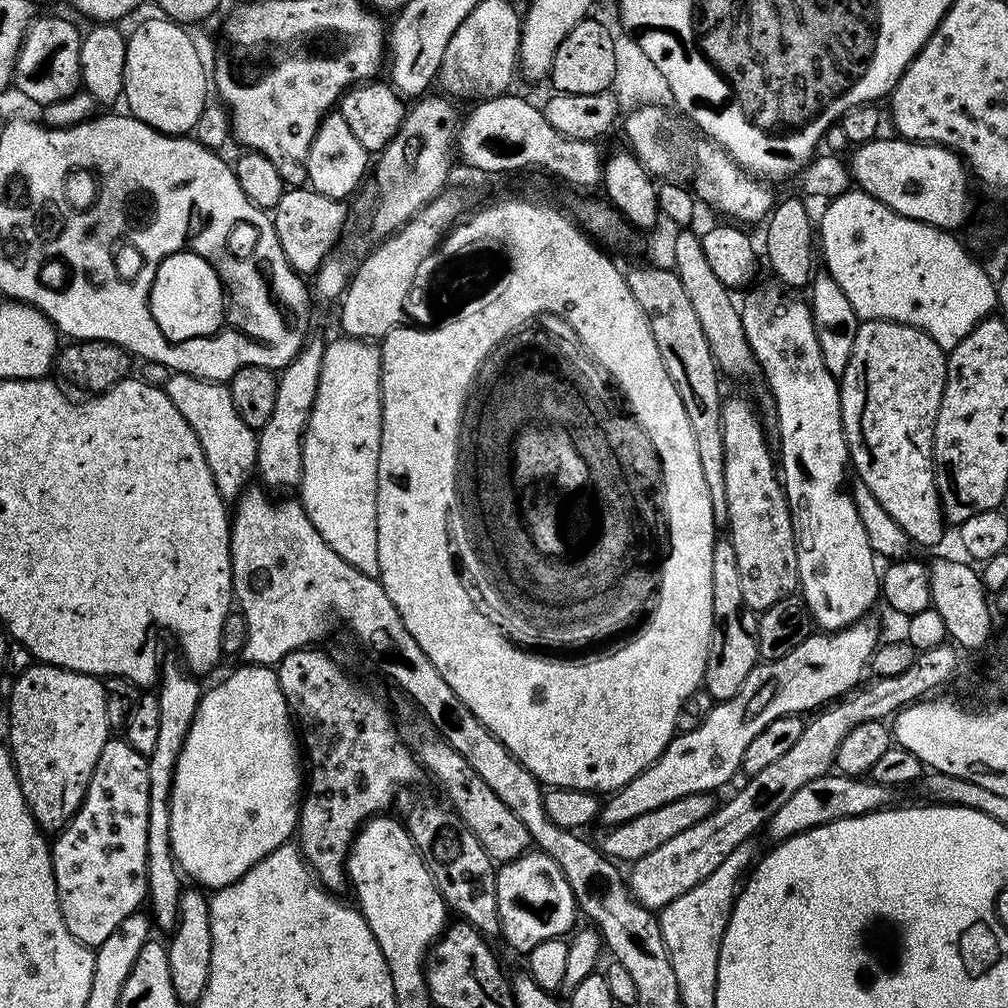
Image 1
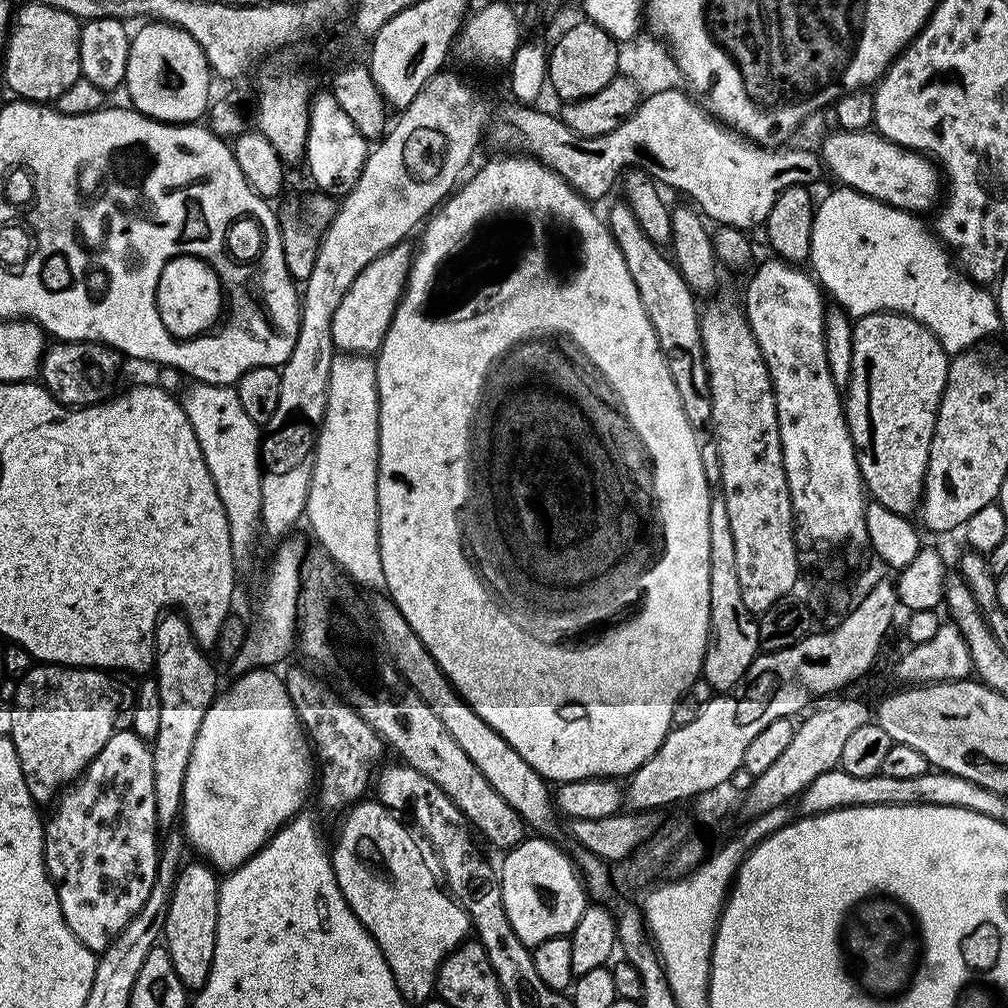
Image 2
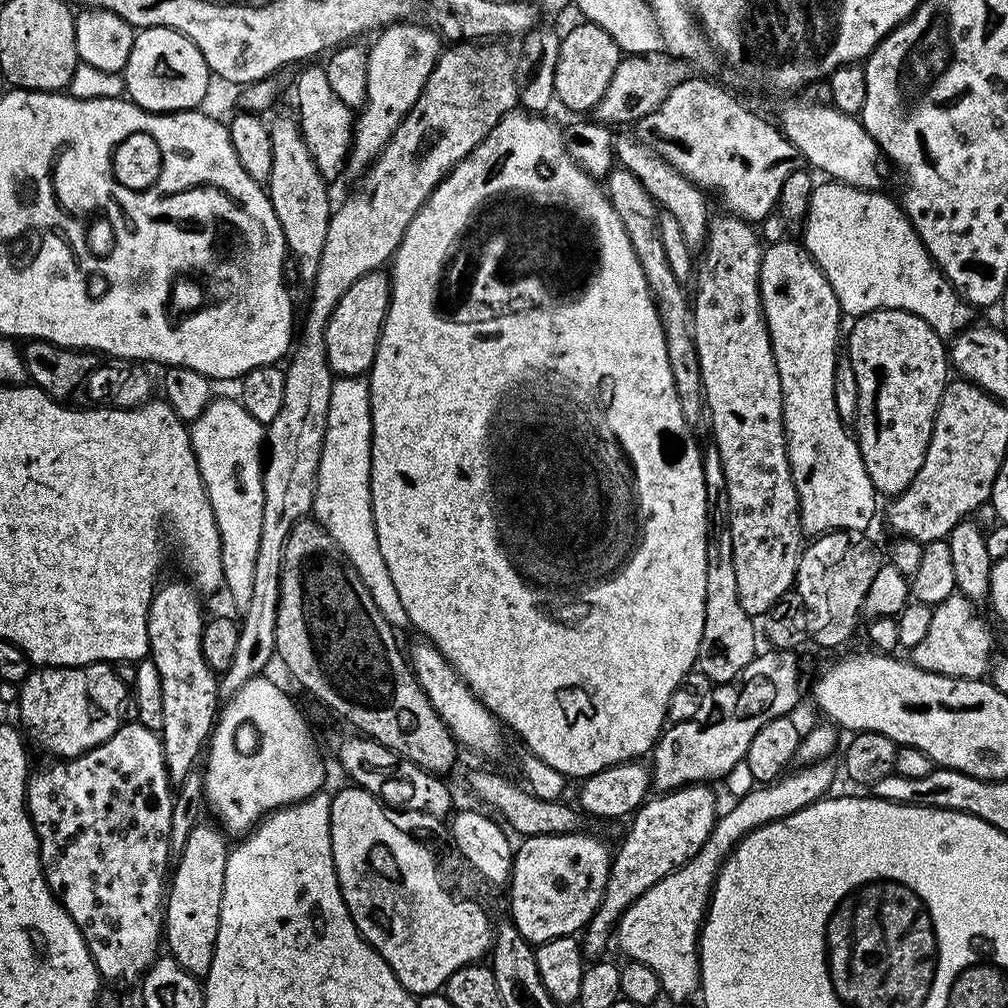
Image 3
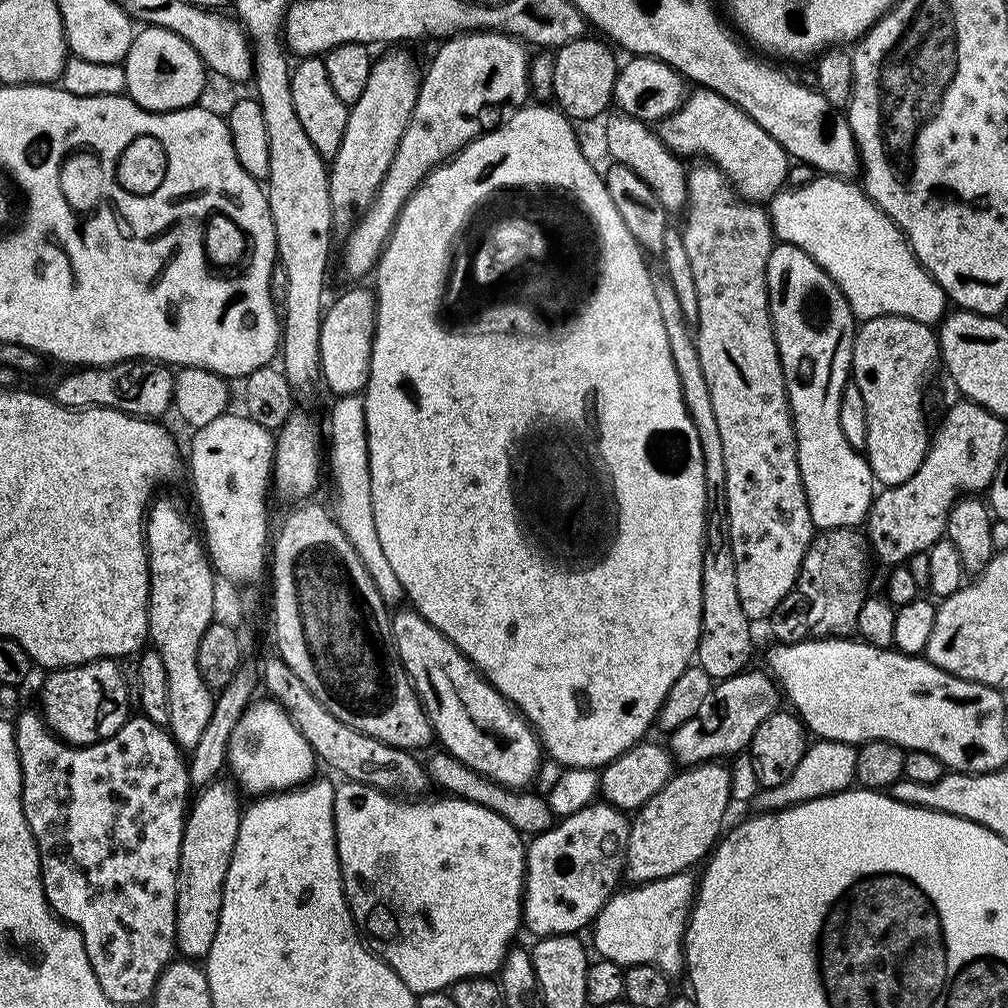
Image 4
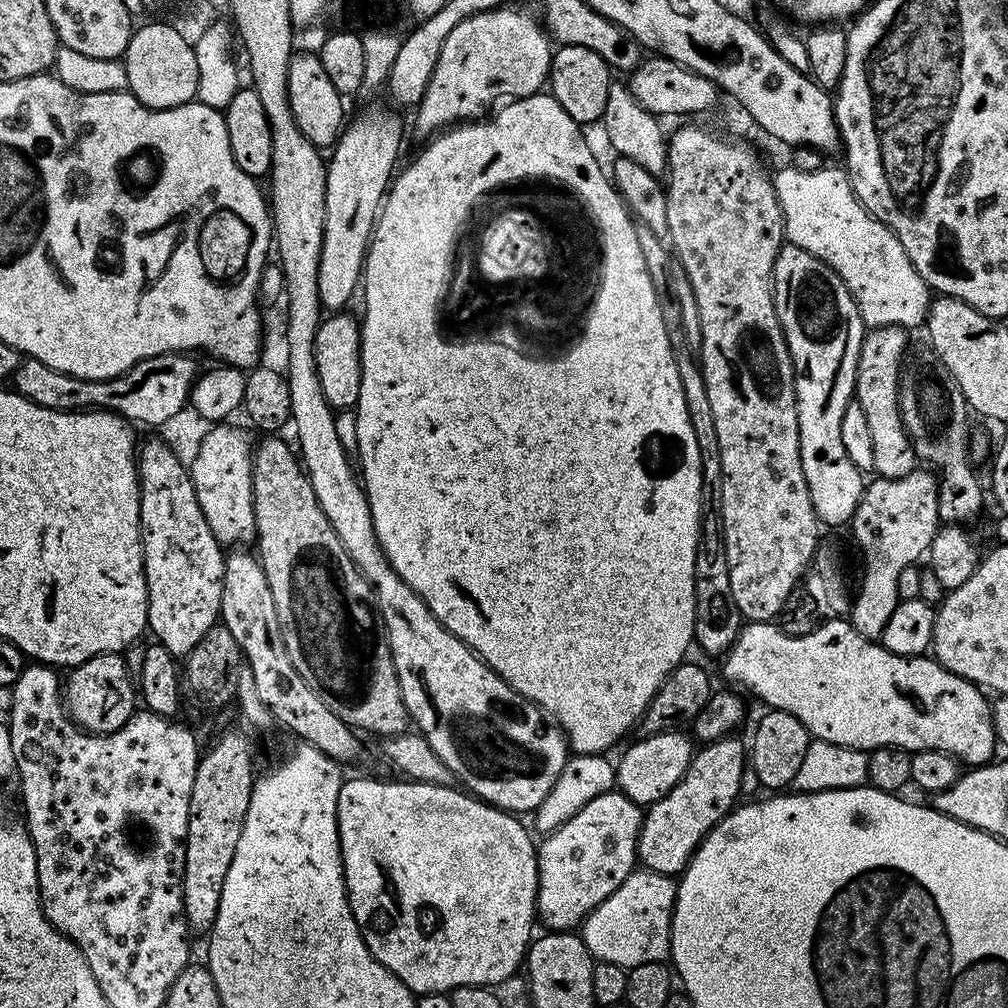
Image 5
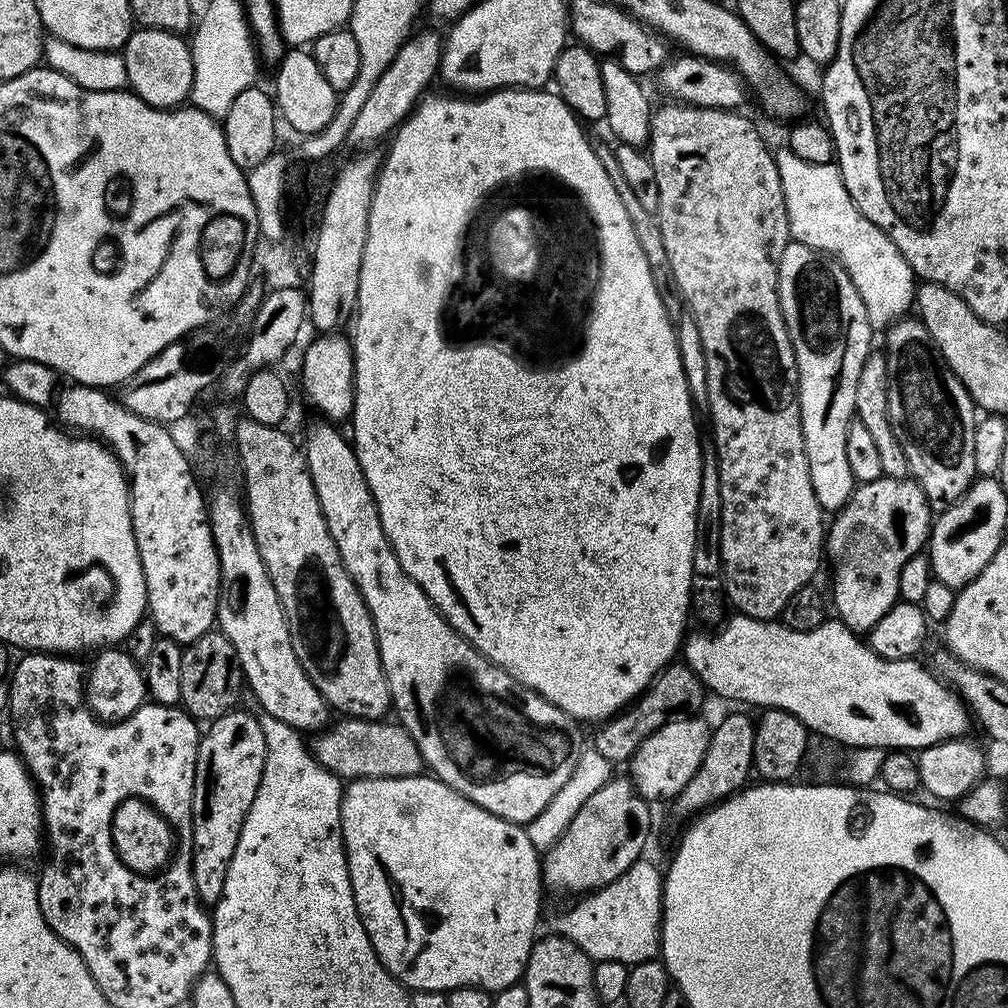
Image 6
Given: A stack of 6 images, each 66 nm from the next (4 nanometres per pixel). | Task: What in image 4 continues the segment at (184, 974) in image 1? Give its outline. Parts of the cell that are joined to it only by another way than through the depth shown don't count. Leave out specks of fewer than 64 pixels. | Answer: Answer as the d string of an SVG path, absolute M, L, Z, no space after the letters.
M217 778L199 789L184 817L176 879L176 950L181 957L193 962L203 961L210 946L214 946L214 934L218 934L218 918L222 914L226 874L230 870L230 858L238 842L241 797L231 783L223 784L222 781Z

